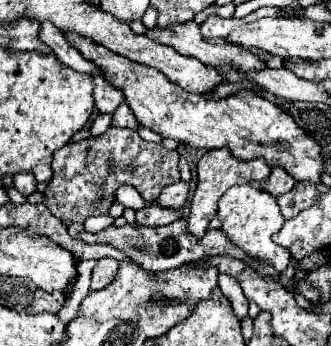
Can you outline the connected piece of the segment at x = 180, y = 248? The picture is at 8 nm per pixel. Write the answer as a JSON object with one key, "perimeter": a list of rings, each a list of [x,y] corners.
{"perimeter":[[[179,219],[177,223],[169,223],[169,225],[163,225],[163,227],[139,227],[139,225],[123,225],[123,227],[107,227],[105,231],[101,233],[87,233],[83,231],[81,235],[81,241],[85,243],[107,243],[107,245],[113,245],[117,247],[121,253],[125,253],[129,259],[133,259],[135,263],[139,263],[141,267],[149,269],[149,271],[167,271],[167,269],[173,269],[173,267],[179,267],[183,263],[191,263],[191,261],[199,261],[203,257],[213,257],[213,255],[221,255],[221,253],[227,253],[231,257],[237,257],[237,259],[245,259],[249,265],[253,265],[265,279],[273,279],[273,281],[279,281],[279,275],[271,265],[247,255],[243,249],[239,249],[237,245],[233,245],[229,241],[229,237],[221,231],[221,229],[215,229],[215,231],[207,231],[205,237],[195,237],[187,231],[187,221],[185,219]]]}

